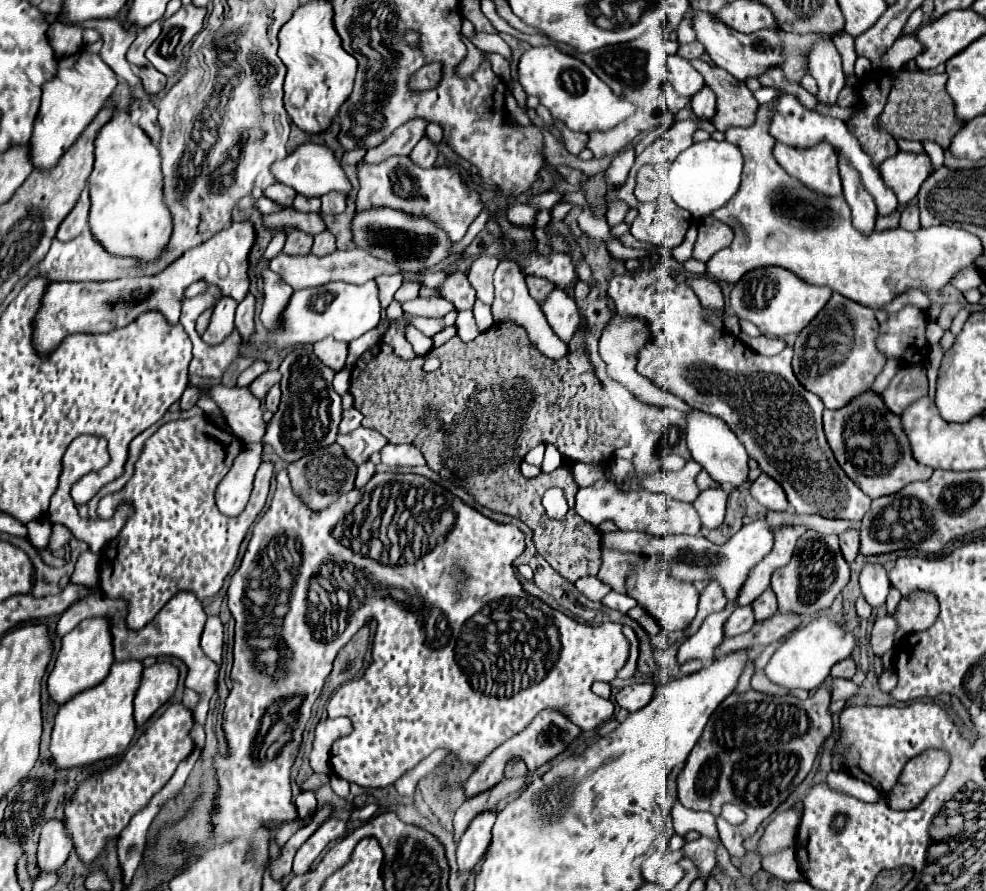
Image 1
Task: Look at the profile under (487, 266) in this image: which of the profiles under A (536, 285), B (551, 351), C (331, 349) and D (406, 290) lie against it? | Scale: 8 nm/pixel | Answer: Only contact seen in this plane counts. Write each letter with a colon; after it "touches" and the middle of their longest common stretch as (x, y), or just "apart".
A: apart
B: touches (493, 283)
C: apart
D: apart

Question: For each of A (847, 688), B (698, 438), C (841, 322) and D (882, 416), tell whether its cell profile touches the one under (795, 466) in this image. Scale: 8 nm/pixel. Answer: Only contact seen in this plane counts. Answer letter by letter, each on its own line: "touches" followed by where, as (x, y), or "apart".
A: apart
B: touches (727, 426)
C: touches (796, 376)
D: touches (841, 467)

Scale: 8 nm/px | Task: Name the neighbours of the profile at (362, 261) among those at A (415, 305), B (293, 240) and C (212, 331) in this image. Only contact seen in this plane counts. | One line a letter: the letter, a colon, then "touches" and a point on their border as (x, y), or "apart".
A: apart
B: touches (295, 255)
C: apart

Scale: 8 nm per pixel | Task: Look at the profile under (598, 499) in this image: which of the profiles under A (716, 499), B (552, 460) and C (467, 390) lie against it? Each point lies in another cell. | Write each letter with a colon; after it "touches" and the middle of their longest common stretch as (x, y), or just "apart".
A: touches (697, 514)
B: apart
C: touches (580, 515)

